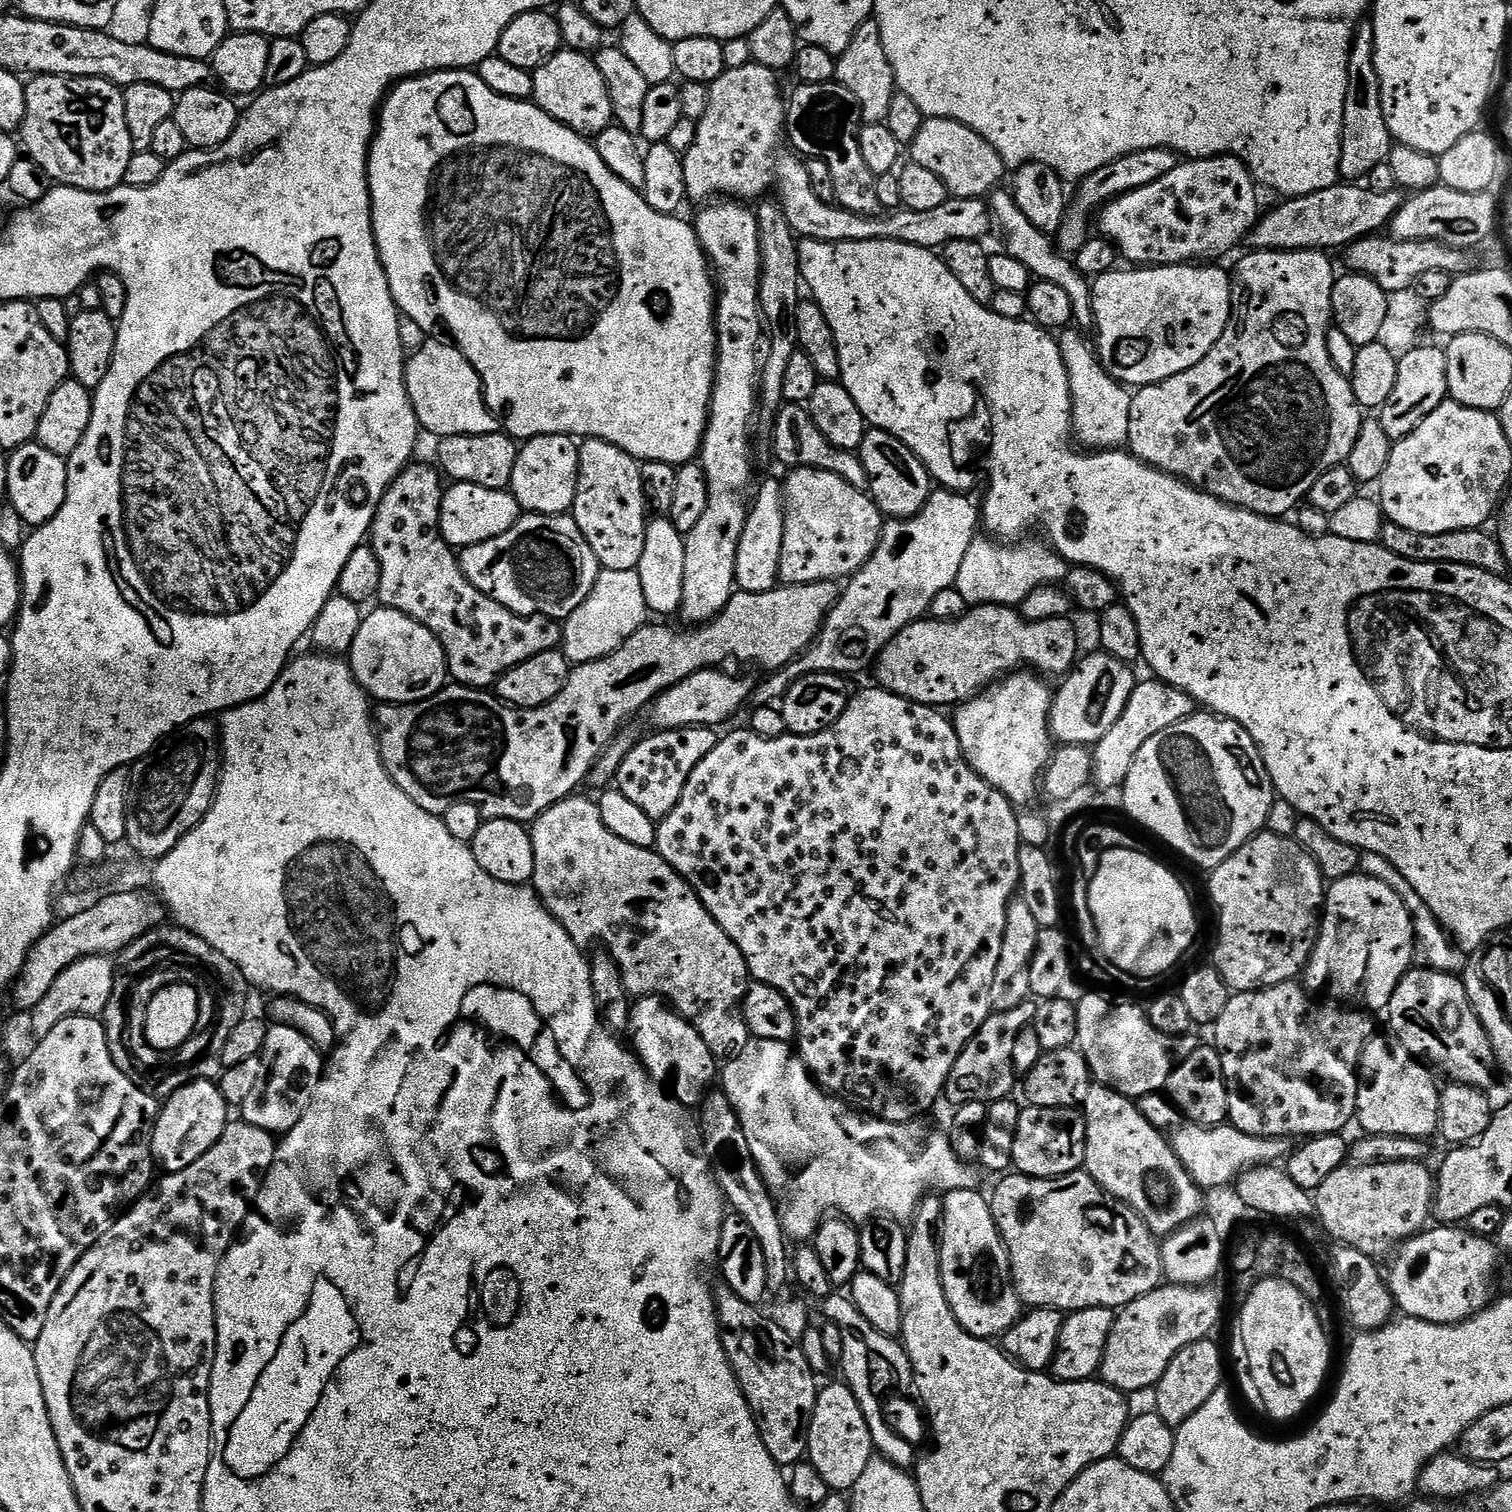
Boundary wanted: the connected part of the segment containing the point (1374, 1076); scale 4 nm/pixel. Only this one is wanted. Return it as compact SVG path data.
M1373 1035L1368 1045L1364 1047L1364 1053L1360 1055L1358 1075L1358 1102L1356 1103L1355 1119L1360 1120L1363 1131L1370 1136L1409 1136L1410 1138L1432 1138L1437 1135L1440 1126L1440 1094L1441 1089L1436 1088L1436 1080L1433 1073L1417 1057L1406 1050L1400 1041L1391 1035Z

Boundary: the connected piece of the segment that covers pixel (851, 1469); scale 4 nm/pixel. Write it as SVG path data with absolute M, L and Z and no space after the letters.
M847 1383L828 1384L819 1389L816 1394L816 1405L814 1406L814 1414L810 1422L810 1434L808 1435L808 1454L807 1459L814 1466L814 1470L818 1470L818 1474L822 1474L822 1478L826 1482L826 1486L833 1493L847 1493L858 1481L862 1475L862 1470L866 1469L866 1464L870 1462L874 1455L872 1446L872 1431L866 1426L866 1418L860 1409L858 1398L848 1387Z

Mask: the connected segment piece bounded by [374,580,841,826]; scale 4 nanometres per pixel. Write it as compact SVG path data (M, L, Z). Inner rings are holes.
M823 580L822 582L814 582L813 584L784 584L777 586L774 590L770 590L766 594L750 594L749 592L735 591L730 598L730 602L726 607L713 618L709 624L701 624L693 627L688 632L675 632L672 628L667 628L667 623L656 622L660 624L645 623L643 628L637 630L634 634L630 634L630 638L626 638L626 642L622 642L622 646L618 646L618 650L614 650L609 656L603 656L597 660L591 660L588 664L575 665L569 671L566 686L562 686L554 699L546 702L537 708L513 708L511 704L504 703L499 696L488 690L478 688L465 688L464 685L455 682L449 683L438 694L434 694L430 698L426 698L422 702L414 702L413 704L385 704L381 703L375 709L374 719L378 729L380 738L380 757L384 760L386 770L392 776L393 782L398 785L403 792L414 802L418 802L418 806L422 806L422 810L427 812L435 812L442 814L446 810L450 810L450 806L454 806L454 802L474 802L480 807L481 812L490 820L517 820L519 824L528 826L550 806L554 806L559 800L566 800L569 796L577 791L576 788L585 779L586 781L592 775L592 768L600 761L600 756L607 749L609 744L621 735L624 723L631 718L635 712L640 712L649 707L655 701L657 696L663 694L668 688L681 684L686 678L690 678L696 672L701 672L707 668L719 669L724 666L727 660L741 660L744 664L761 664L767 670L779 670L786 665L792 663L793 660L804 655L808 651L808 647L812 645L816 635L820 633L820 628L827 618L828 612L840 599L841 589L835 580Z

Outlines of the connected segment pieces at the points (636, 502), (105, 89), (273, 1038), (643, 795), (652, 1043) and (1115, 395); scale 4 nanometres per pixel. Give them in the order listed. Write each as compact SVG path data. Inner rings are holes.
M585 439L579 445L579 450L580 477L576 487L578 495L571 506L570 514L578 522L578 530L582 530L586 542L590 542L590 550L594 550L601 569L635 572L638 562L642 562L642 546L646 546L646 530L650 519L644 503L641 461L605 440Z
M33 76L24 93L26 118L18 136L27 159L38 162L57 185L66 188L108 192L124 184L133 151L121 89L102 78Z
M273 1023L266 1034L262 1053L264 1069L257 1088L242 1105L242 1119L273 1134L289 1132L306 1114L306 1106L320 1090L325 1057L313 1046L310 1038L286 1024Z
M708 726L694 728L675 728L669 732L653 731L653 736L645 740L637 739L626 754L622 766L618 766L614 777L615 791L626 794L634 806L640 807L654 821L665 820L678 806L682 798L682 790L686 790L686 782L690 782L690 774L694 774L694 766L714 750L718 739L717 733Z
M641 996L632 1006L631 1036L630 1047L644 1069L685 1108L699 1109L704 1097L713 1091L718 1060L712 1055L710 1046L702 1042L702 1034L698 1034L696 1027L679 1016L667 1000L659 996Z
M1064 330L1058 339L1072 394L1072 426L1074 436L1088 450L1120 450L1128 443L1130 406L1133 393L1100 365L1099 355L1080 332Z

